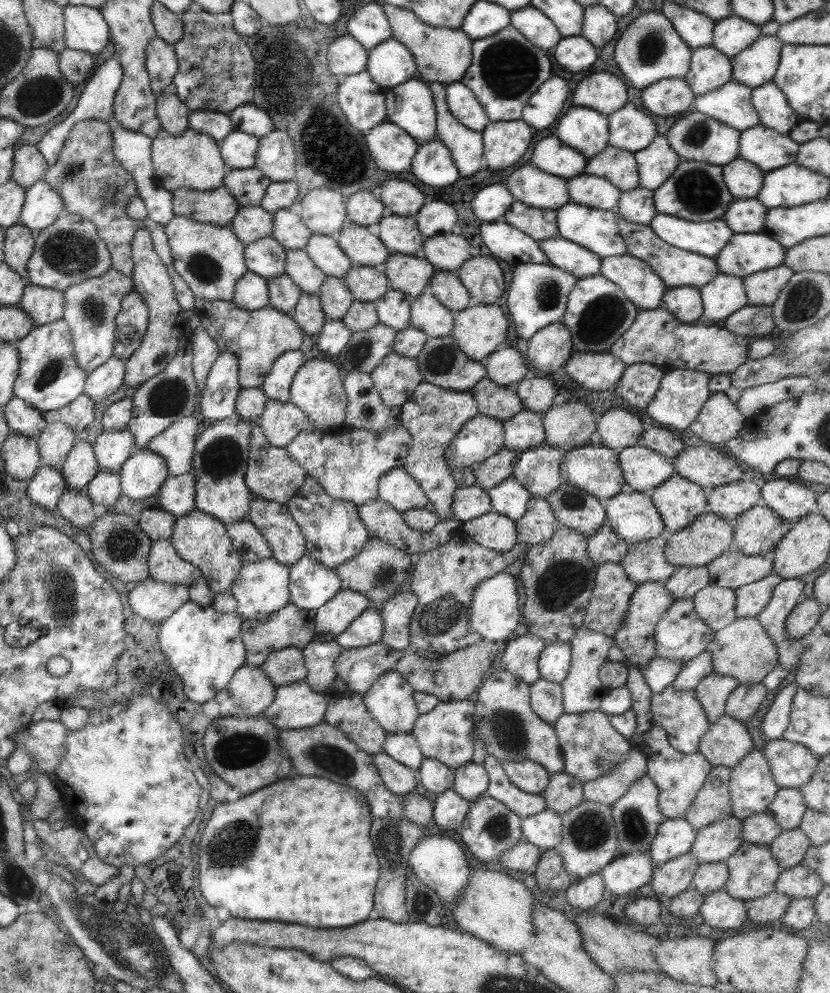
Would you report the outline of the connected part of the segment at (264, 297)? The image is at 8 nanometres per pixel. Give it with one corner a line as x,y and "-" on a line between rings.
247,271
236,283
232,303
244,311
269,306
267,280

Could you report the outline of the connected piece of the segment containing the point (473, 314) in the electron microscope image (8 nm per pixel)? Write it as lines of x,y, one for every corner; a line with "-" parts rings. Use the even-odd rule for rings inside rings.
477,304
454,312
450,335
463,354
474,361
483,360
500,348
507,332
507,318
497,304

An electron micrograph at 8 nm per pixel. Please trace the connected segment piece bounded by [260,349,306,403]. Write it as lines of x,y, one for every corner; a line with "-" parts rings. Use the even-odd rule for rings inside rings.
299,349
283,352
274,361
271,370
264,377
260,390
266,399
281,403
289,401
291,380
299,367
303,366
306,357

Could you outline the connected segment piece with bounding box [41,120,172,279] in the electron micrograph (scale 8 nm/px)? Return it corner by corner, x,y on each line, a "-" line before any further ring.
82,120
76,122
59,149
53,166
48,166
42,176
45,181
62,200
63,212
66,214
78,214
81,218
92,222
96,226
96,233
106,244
110,254
110,268
123,274
127,278
133,276
133,261
131,258
131,241
135,232
140,228
146,228
152,240
153,250
165,266
172,262
170,248
163,228
155,222
149,224
135,222
124,211
130,198
138,196
135,181
131,174
127,174
121,164
114,157
113,139
111,129
102,120

